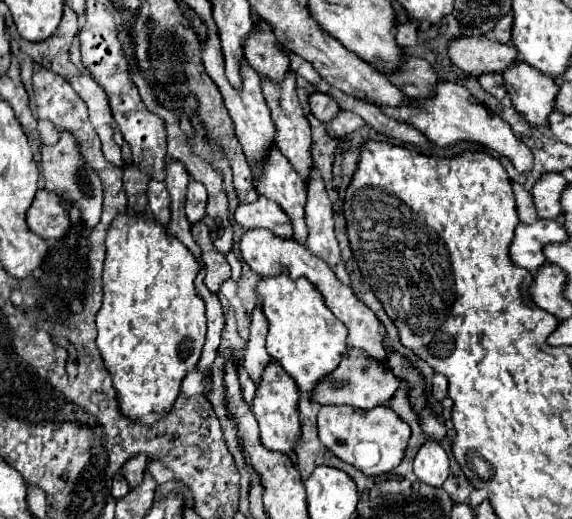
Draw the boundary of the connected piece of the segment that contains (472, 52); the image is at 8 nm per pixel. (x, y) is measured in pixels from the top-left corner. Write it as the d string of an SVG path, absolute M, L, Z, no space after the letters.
M462 36L448 42L448 58L470 76L482 72L502 72L518 54L510 44L500 44L488 36Z

